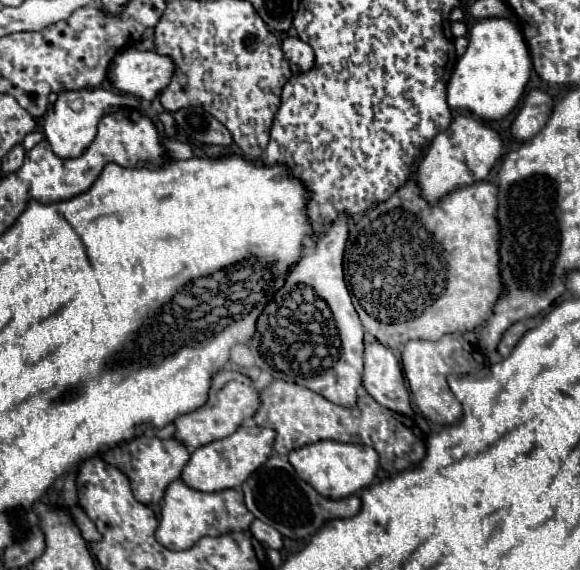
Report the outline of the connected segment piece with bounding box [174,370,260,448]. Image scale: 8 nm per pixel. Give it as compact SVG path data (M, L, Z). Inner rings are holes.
M228 370L228 372L220 372L212 378L212 386L210 386L210 396L208 396L208 402L190 412L190 414L184 414L184 416L178 416L174 420L174 426L176 426L176 434L174 438L180 440L184 446L188 448L200 448L204 444L210 444L214 440L220 440L220 438L226 438L230 436L232 432L236 432L236 428L246 420L246 418L252 418L256 408L258 408L260 400L258 400L258 392L256 388L252 386L252 380L240 372L234 372L234 370Z

